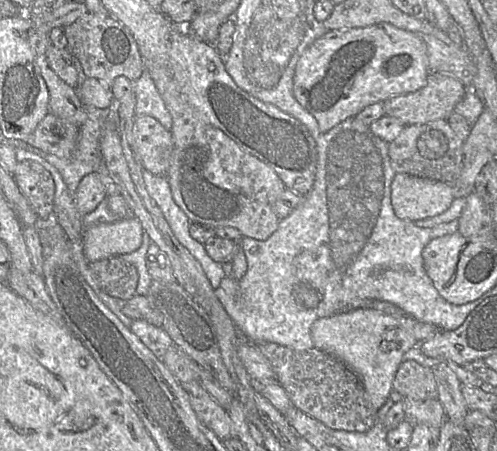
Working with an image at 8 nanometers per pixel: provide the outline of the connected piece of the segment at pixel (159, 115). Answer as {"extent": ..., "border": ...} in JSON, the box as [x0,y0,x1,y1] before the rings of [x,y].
{"extent":[134,69,172,130],"border":[[[148,69],[134,82],[136,95],[136,116],[148,115],[157,119],[166,129],[171,130],[172,116],[161,98]]]}

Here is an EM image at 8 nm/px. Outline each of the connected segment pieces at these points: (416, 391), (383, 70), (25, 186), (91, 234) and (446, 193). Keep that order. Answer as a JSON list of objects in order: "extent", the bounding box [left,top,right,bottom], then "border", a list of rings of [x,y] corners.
[{"extent":[393,360,438,399],"border":[[[414,360],[402,361],[393,378],[393,389],[403,398],[438,399],[438,389],[432,369]]]},{"extent":[293,23,431,132],"border":[[[389,23],[328,31],[299,58],[293,94],[315,117],[321,132],[355,117],[370,104],[415,92],[425,86],[431,72],[424,41]]]},{"extent":[13,160,56,218],"border":[[[24,160],[18,162],[13,176],[21,192],[40,218],[56,218],[54,216],[56,187],[47,169],[35,161]]]},{"extent":[83,215,143,261],"border":[[[134,215],[111,223],[95,224],[84,231],[83,253],[88,261],[130,253],[141,246],[143,233],[142,224]]]},{"extent":[391,173,454,222],"border":[[[396,173],[391,203],[396,216],[411,222],[445,212],[454,200],[452,186],[441,181]]]}]

